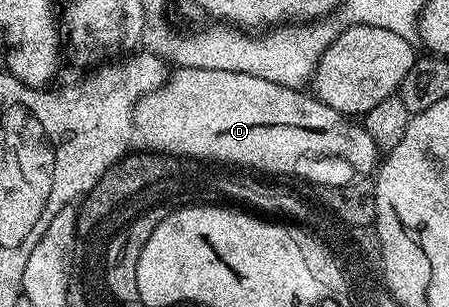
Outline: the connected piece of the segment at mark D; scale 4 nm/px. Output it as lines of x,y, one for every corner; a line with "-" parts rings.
182,67
173,70
173,75
165,78
164,84
157,91
152,91
148,95
143,95
136,106
132,109
132,125
137,136
144,135
145,148
156,153
167,153
169,156
187,157
193,154
198,160
215,161
221,165
232,165
228,163
241,163
244,167
253,167
256,171
284,171
287,167
295,165
299,159
304,159
307,155
329,155
332,159
345,159
354,170
357,176
368,177
377,170
378,160
382,152
376,146
374,137
359,122
353,121
349,116
324,104
311,94
304,94
301,90
293,90
290,87
283,87
274,81
266,81
262,77
254,77
250,73
238,73
237,71
223,71
222,69
198,69
197,67

